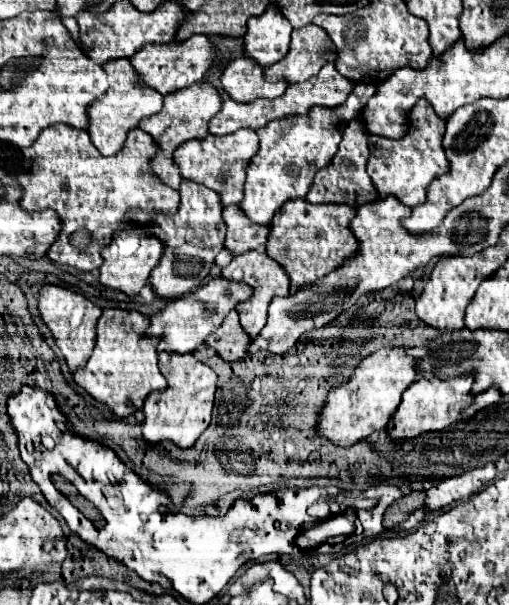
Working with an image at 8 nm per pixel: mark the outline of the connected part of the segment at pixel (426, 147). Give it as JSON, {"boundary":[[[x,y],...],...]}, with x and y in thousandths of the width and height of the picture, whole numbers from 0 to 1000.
{"boundary":[[[837,164],[821,167],[821,174],[806,180],[806,213],[782,233],[766,233],[762,226],[727,226],[723,289],[731,293],[747,326],[778,322],[802,342],[829,339],[829,332],[837,332],[845,299],[876,286],[884,286],[884,266],[876,266],[868,246],[868,203]]]}

